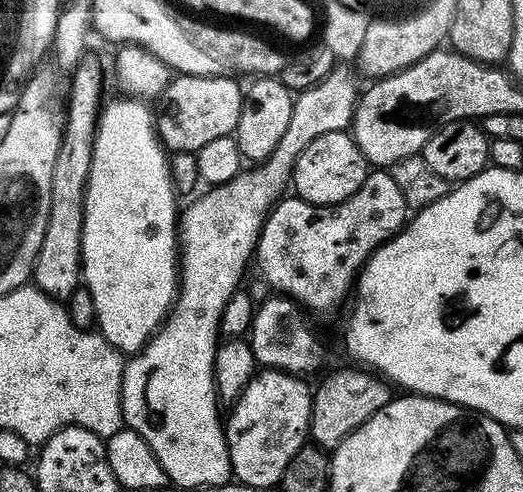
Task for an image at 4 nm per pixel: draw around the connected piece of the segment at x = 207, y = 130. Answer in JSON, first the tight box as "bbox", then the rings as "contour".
{"bbox":[156,75,243,154],"contour":[[[175,75],[161,97],[160,105],[166,112],[158,112],[156,127],[158,139],[171,153],[193,152],[195,154],[212,138],[233,133],[242,109],[243,85],[229,80],[229,75],[180,76]]]}

